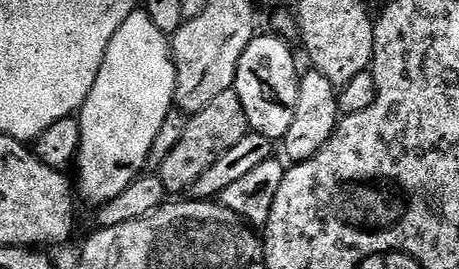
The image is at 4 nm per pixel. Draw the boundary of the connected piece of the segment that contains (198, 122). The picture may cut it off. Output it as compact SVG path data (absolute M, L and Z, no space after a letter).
M230 90L223 94L218 94L203 110L192 113L185 121L183 138L179 138L179 143L175 145L175 150L163 158L159 169L159 175L166 193L170 197L177 198L188 193L206 170L211 170L227 150L232 150L236 144L248 136L250 129L243 106L239 100L239 95Z

